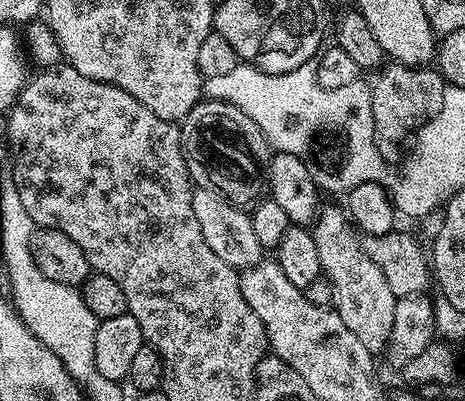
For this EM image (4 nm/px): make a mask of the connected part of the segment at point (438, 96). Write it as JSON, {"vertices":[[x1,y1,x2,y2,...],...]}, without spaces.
{"vertices":[[394,61,388,62,374,79,375,83,370,84,370,89,375,134,380,140,388,139,391,143,401,142,407,134,408,138,437,115,445,101,448,88,438,70,427,67,406,67]]}

